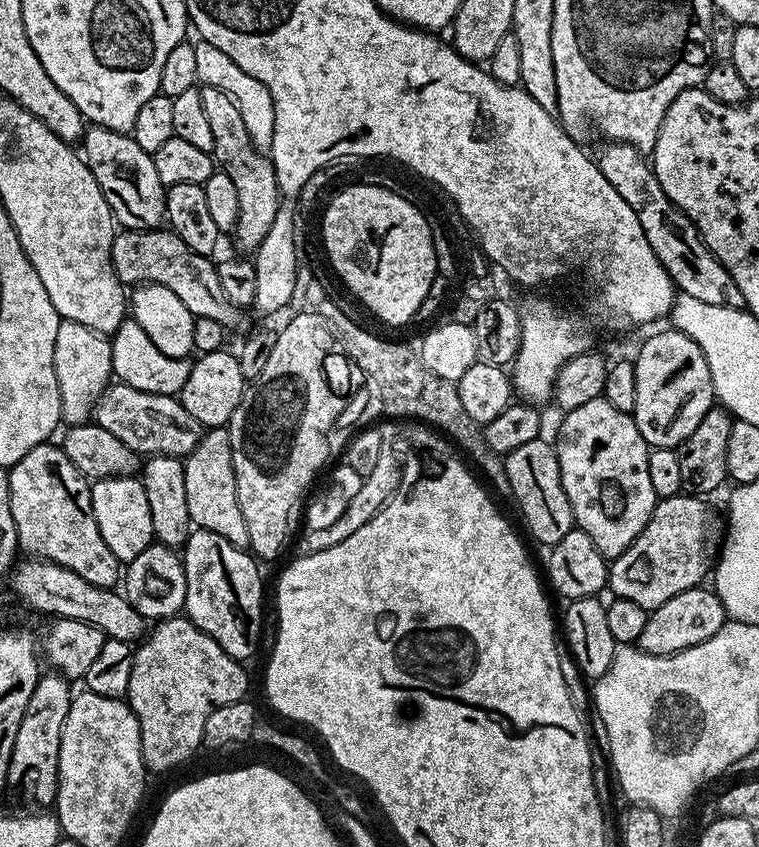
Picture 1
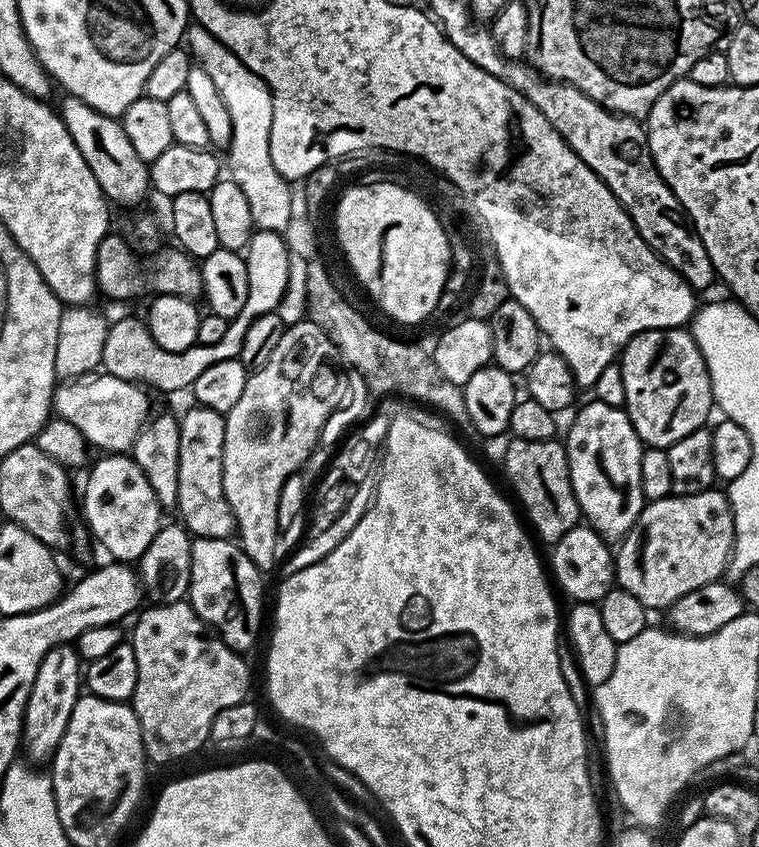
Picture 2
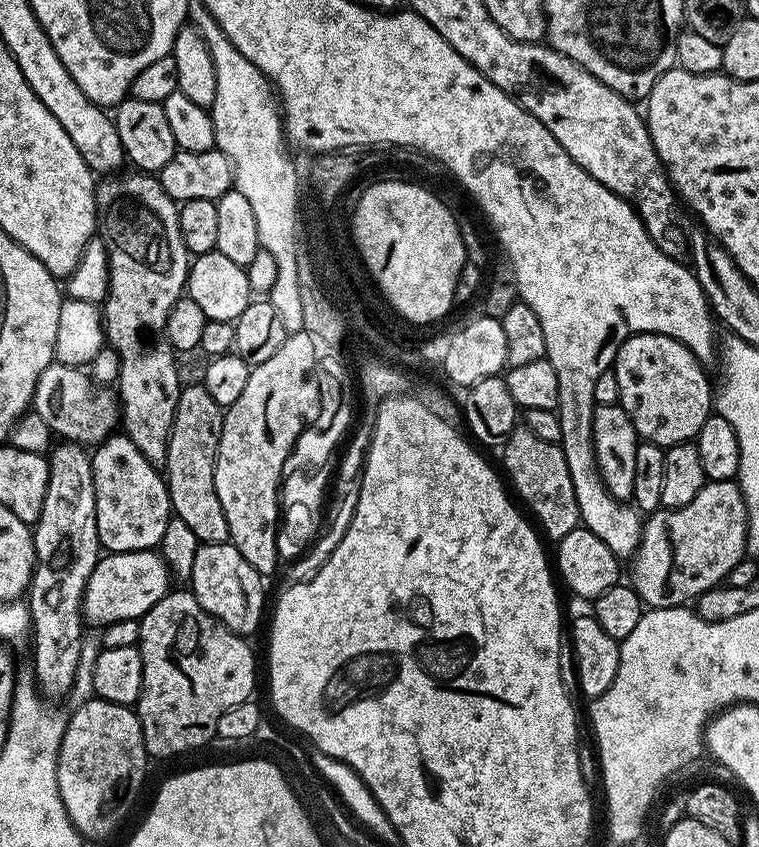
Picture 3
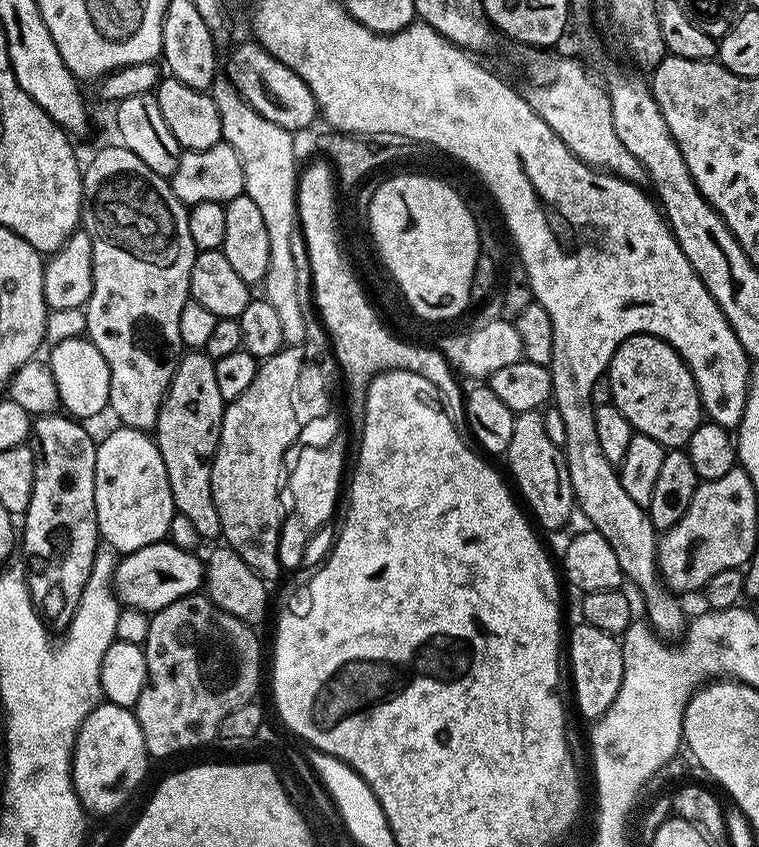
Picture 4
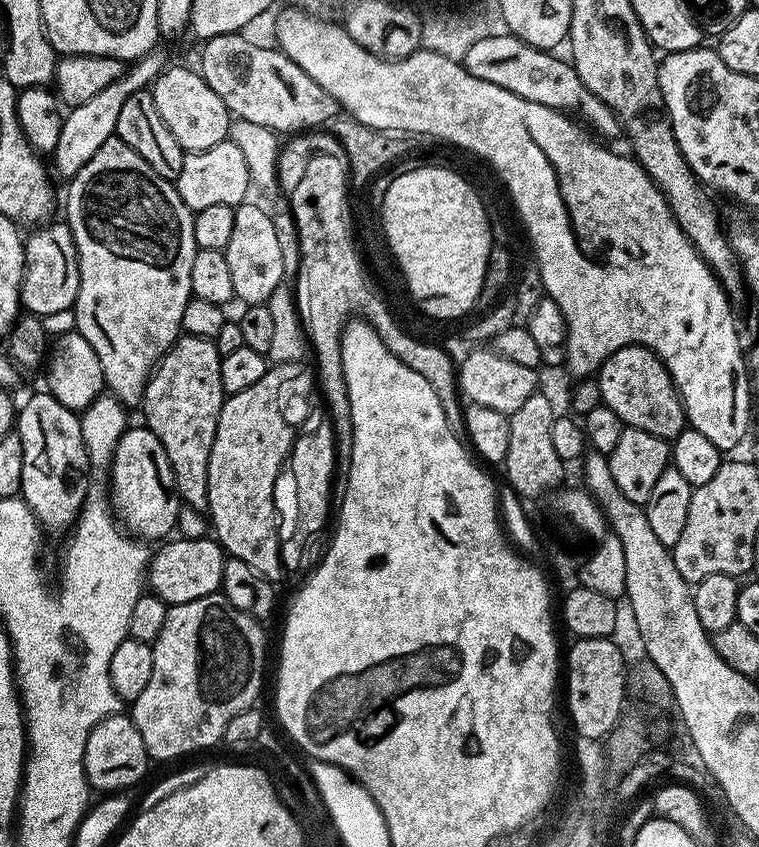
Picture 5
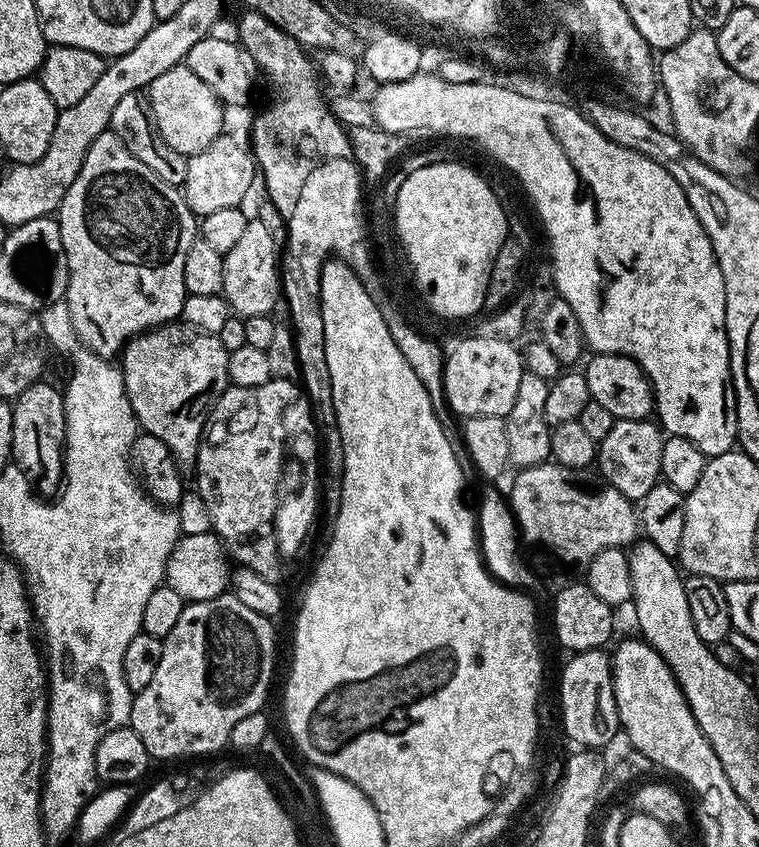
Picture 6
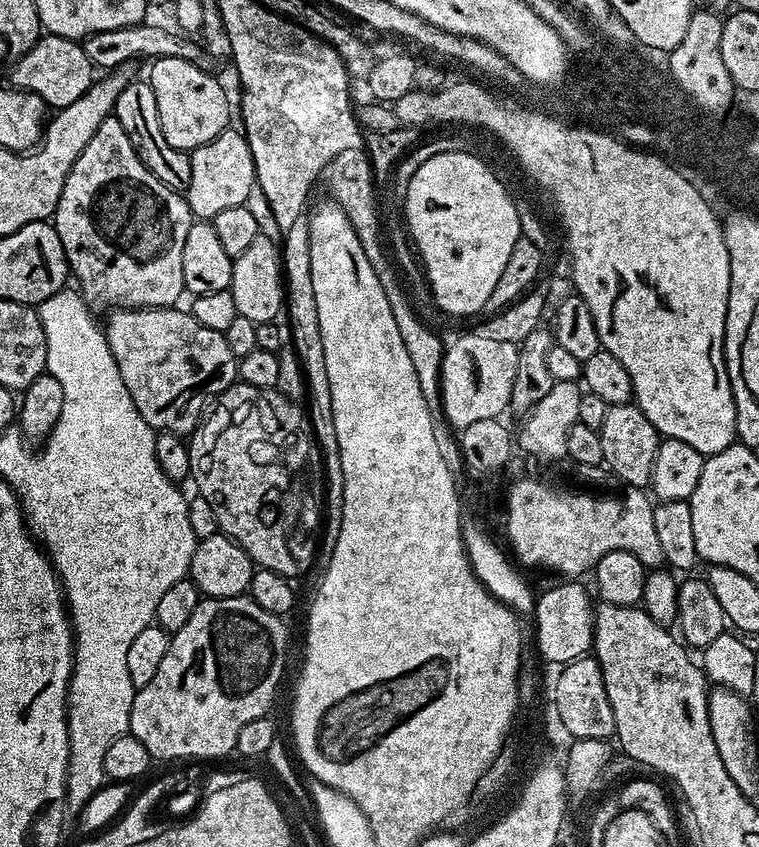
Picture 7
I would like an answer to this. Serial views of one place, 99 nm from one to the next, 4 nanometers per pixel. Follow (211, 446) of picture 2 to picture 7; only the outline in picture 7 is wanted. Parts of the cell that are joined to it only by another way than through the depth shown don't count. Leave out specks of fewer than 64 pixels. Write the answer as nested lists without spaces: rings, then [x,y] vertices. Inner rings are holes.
[[[173,306],[109,311],[106,335],[110,354],[114,354],[114,362],[118,362],[118,374],[122,374],[122,382],[126,382],[130,398],[134,398],[134,406],[138,406],[138,414],[142,414],[142,418],[146,418],[157,433],[172,432],[188,438],[196,431],[206,409],[216,397],[222,395],[231,384],[237,383],[238,357],[230,354],[230,346],[226,346],[223,332],[202,326],[202,322],[193,318],[191,311],[179,312],[178,309]]]

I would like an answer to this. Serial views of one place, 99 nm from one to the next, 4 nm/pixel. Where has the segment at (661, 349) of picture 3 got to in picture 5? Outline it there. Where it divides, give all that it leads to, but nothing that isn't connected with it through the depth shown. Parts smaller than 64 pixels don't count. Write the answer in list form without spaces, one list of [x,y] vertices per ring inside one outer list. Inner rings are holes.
[[[631,344],[610,354],[599,368],[601,401],[607,408],[614,410],[618,418],[622,418],[625,426],[646,430],[669,442],[675,440],[678,433],[686,427],[684,401],[677,394],[666,366],[649,348]]]

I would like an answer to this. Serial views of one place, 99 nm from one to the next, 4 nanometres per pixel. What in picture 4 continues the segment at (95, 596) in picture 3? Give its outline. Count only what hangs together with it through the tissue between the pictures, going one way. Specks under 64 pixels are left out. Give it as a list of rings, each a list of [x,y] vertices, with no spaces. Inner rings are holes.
[[[167,539],[142,546],[142,550],[121,555],[112,575],[112,591],[125,608],[137,608],[149,614],[178,602],[178,598],[199,593],[204,582],[205,561],[196,552],[187,552]]]

